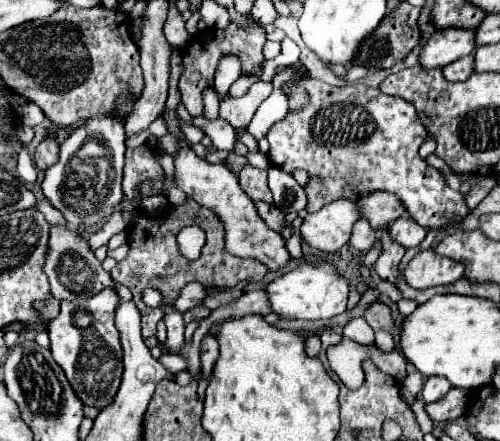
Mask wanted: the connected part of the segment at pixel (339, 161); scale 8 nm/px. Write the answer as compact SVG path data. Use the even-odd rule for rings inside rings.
M302 77L298 87L308 93L308 103L274 123L266 139L270 143L268 159L274 167L290 175L296 169L308 173L308 183L304 185L308 213L320 211L336 199L346 197L354 201L362 193L374 191L394 193L410 217L424 229L446 227L470 211L464 197L444 183L444 175L428 167L419 155L428 131L412 103L382 95L364 83L332 87L318 79ZM370 119L374 121L372 135Z

